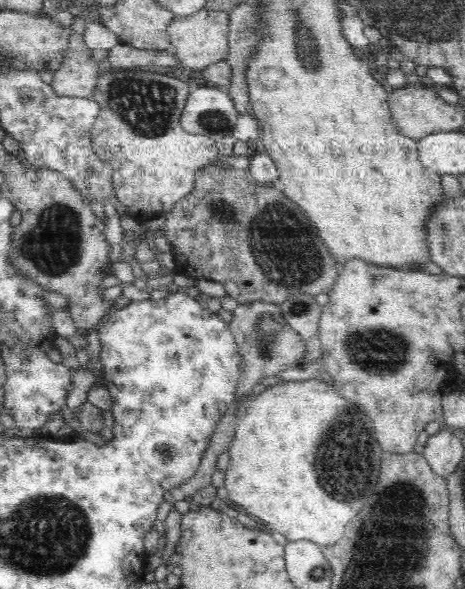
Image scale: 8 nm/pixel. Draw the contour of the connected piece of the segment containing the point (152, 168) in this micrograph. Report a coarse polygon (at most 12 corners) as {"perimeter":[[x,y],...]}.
{"perimeter":[[99,75],[93,150],[130,217],[170,211],[218,162],[179,119],[190,85]]}

